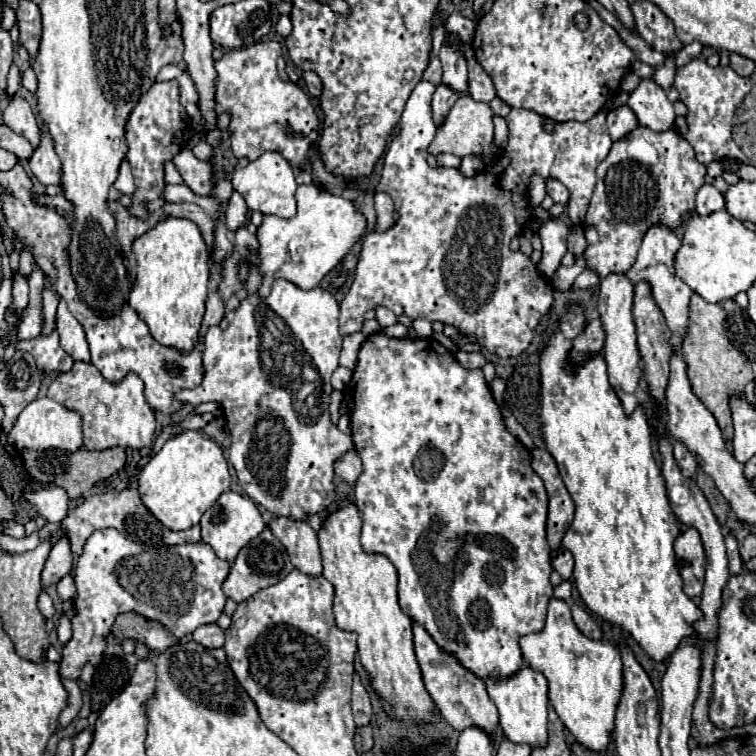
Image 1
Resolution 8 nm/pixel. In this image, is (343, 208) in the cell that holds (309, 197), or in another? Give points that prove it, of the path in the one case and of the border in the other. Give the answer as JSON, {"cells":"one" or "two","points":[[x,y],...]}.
{"cells":"one","points":[[318,202]]}

